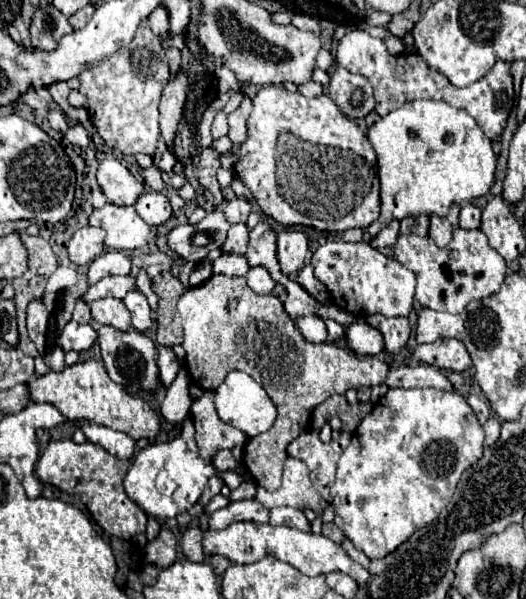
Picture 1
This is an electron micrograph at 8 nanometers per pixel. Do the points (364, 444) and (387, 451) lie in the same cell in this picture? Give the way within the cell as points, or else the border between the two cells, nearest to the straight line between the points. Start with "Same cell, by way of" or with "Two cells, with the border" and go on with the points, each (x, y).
Same cell, by way of (375, 451)

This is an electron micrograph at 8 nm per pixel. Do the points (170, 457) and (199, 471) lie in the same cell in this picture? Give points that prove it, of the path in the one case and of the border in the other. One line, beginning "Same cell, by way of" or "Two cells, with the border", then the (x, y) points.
Same cell, by way of (185, 464)

